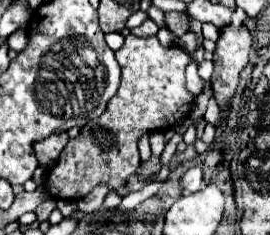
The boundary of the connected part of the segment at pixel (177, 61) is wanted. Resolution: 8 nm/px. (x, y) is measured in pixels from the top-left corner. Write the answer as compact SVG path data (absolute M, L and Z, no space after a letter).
M127 35L125 45L115 53L115 57L123 71L119 91L111 97L99 119L89 121L75 139L69 139L59 161L47 173L45 189L55 199L79 201L97 185L107 185L117 193L125 187L129 177L139 173L139 135L157 129L171 129L179 119L189 117L193 109L195 97L185 87L185 67L189 57L177 45L163 47L157 37L141 39Z

